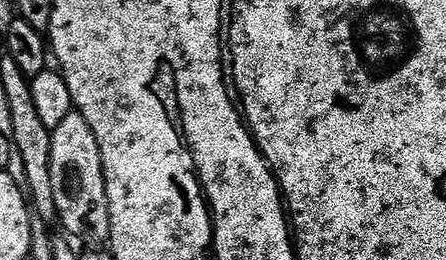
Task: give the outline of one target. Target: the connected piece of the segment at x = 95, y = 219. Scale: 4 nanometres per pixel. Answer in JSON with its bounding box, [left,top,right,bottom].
[50,113,110,240]

